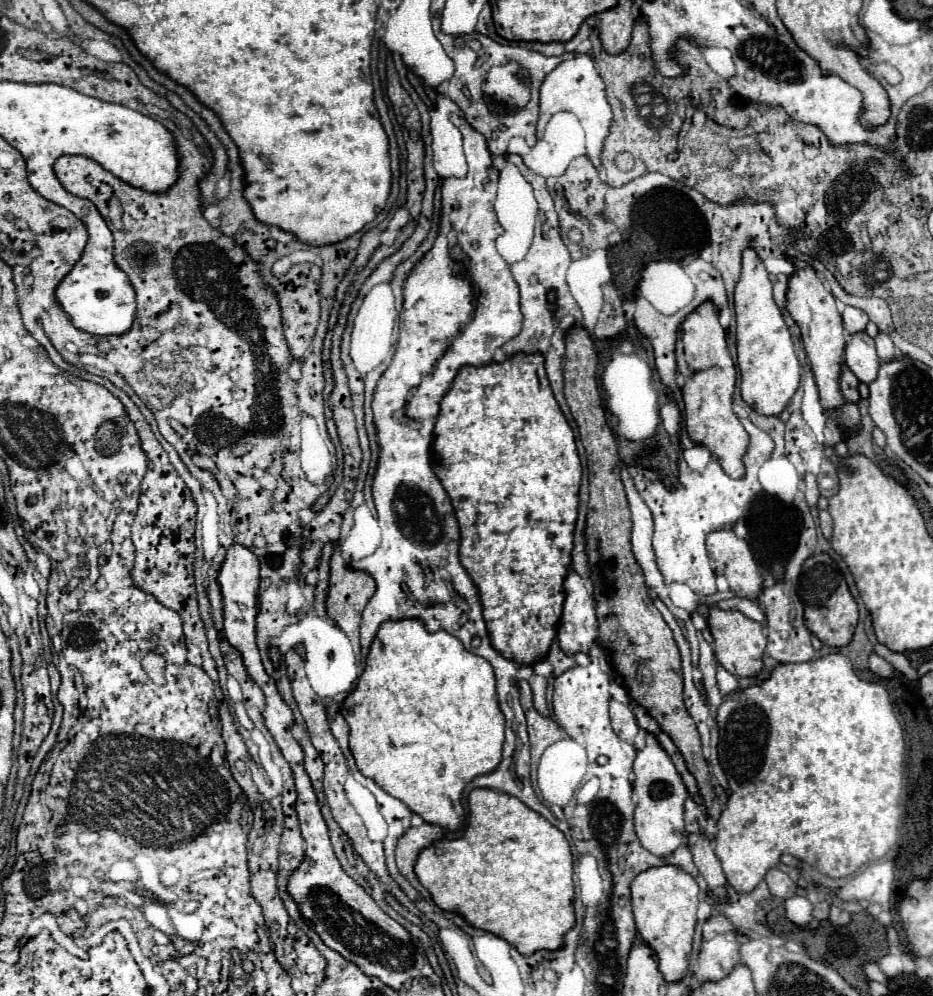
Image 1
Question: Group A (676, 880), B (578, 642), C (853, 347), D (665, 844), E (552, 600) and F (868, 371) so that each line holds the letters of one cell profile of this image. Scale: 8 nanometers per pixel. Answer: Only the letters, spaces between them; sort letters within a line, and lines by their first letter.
A
B
C F
D
E

